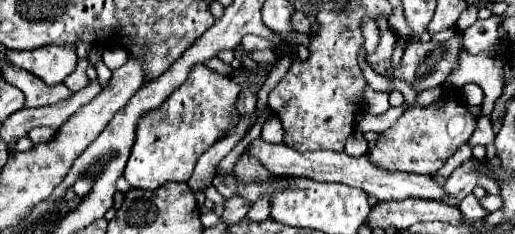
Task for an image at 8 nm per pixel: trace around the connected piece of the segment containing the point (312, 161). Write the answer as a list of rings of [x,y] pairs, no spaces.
[[[256,139],[248,145],[246,153],[258,157],[262,165],[274,173],[274,175],[286,175],[286,177],[308,177],[314,181],[334,181],[344,183],[352,187],[364,189],[370,197],[376,197],[380,201],[400,201],[408,197],[416,199],[432,199],[432,201],[444,201],[446,191],[438,185],[438,181],[432,175],[414,175],[414,173],[400,173],[400,171],[384,171],[374,167],[366,155],[362,157],[350,157],[344,151],[314,151],[314,153],[298,153],[292,147],[286,145],[272,145],[262,139]]]

